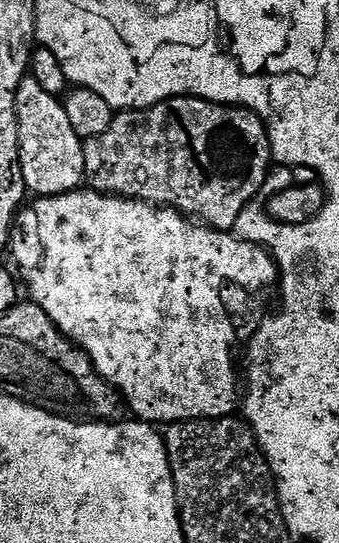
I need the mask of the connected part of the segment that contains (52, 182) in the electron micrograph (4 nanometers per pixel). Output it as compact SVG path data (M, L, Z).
M25 79L16 92L20 128L20 166L24 187L37 198L57 197L81 188L84 181L84 141L70 127L61 98L47 94L33 79Z

